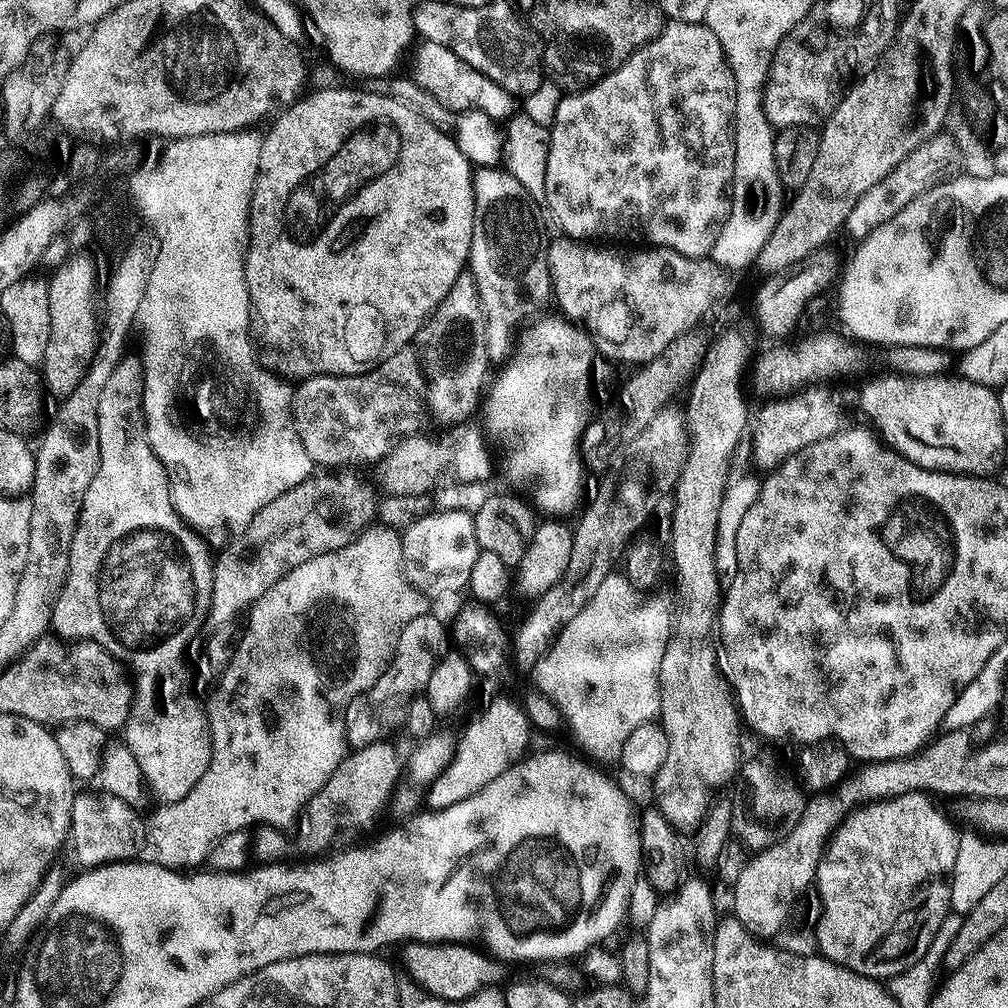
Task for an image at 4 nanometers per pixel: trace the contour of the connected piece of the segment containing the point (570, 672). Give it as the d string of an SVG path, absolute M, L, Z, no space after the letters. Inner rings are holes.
M625 575L607 576L581 613L556 634L534 669L535 687L560 707L563 721L600 760L619 761L626 738L638 726L660 715L660 663L672 637L674 612L671 607L645 598Z

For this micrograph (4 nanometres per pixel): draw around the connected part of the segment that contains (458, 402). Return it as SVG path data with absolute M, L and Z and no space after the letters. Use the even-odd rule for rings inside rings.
M471 271L461 272L458 278L454 278L454 286L450 286L450 294L438 302L438 306L433 308L428 315L424 325L420 327L418 333L418 352L422 359L422 365L429 377L436 376L436 385L431 385L426 396L426 404L440 420L450 420L448 422L464 422L476 408L476 403L481 403L480 387L484 384L484 375L488 372L490 361L488 358L488 323L484 321L484 307L480 291L476 285L476 280Z

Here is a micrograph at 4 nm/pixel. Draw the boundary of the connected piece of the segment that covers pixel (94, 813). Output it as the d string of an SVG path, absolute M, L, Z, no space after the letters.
M103 790L95 791L77 793L71 804L68 847L73 860L82 868L133 859L140 848L142 824L138 822L137 811L120 798Z

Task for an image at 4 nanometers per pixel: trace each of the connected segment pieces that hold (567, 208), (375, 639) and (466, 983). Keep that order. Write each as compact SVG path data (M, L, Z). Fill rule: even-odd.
M673 20L665 23L660 33L654 37L648 44L644 44L634 54L630 54L630 58L626 58L622 63L610 74L606 74L597 84L591 84L588 88L582 88L573 91L571 94L564 94L560 101L556 104L556 113L552 116L552 124L550 123L550 131L548 134L548 157L546 158L546 178L544 179L544 198L543 203L548 204L547 215L556 219L556 224L561 228L565 237L578 240L581 242L616 242L612 240L636 240L641 236L643 243L648 246L658 248L669 248L683 256L694 256L704 258L709 255L714 246L714 242L718 242L718 234L722 230L722 226L728 222L728 217L732 215L732 202L730 193L732 191L732 175L734 174L734 138L732 137L732 119L734 118L734 98L736 97L736 83L734 82L734 74L728 65L726 54L722 50L722 42L718 42L718 38L714 38L714 30L710 30L708 25L691 24L690 22L678 22Z
M369 526L365 532L358 537L353 544L348 544L342 550L337 552L331 552L330 554L322 554L318 558L310 558L310 562L302 562L302 566L294 566L294 570L290 570L284 575L278 582L274 582L274 586L270 586L270 590L266 590L266 594L262 594L262 598L258 598L258 602L252 605L250 611L247 613L246 619L248 619L248 625L244 628L244 637L237 642L236 648L234 644L234 651L228 657L228 665L224 667L224 673L220 676L220 679L215 681L214 687L211 689L212 697L208 700L208 708L206 707L206 715L208 717L208 733L212 739L212 753L210 754L210 766L206 766L206 774L202 774L202 778L198 778L197 784L194 786L194 790L190 790L190 794L186 794L186 798L178 798L178 802L173 804L164 804L160 806L156 814L153 816L152 821L146 824L146 831L142 836L142 860L146 864L157 864L163 868L174 868L177 870L192 870L200 864L209 859L212 848L219 842L220 839L226 838L228 834L234 831L242 831L251 829L251 824L255 826L267 826L270 828L276 828L281 830L288 830L297 823L298 813L305 808L308 800L311 799L315 792L319 791L321 786L334 774L337 766L343 762L346 755L346 741L344 739L344 711L346 706L351 702L355 696L363 696L374 685L378 682L378 678L388 668L388 663L391 662L392 656L396 652L398 646L398 638L402 634L402 630L406 630L406 622L410 622L414 618L419 616L429 615L430 604L429 597L425 596L423 592L419 592L414 585L406 578L404 573L404 563L402 562L402 542L400 541L401 533L394 528L387 528L383 526Z
M413 940L405 943L399 951L404 972L413 980L411 983L421 993L436 996L439 1000L468 1000L471 996L479 996L485 990L495 989L499 985L496 983L504 976L504 968L500 965L503 963L499 959L483 956L464 942L427 944Z

